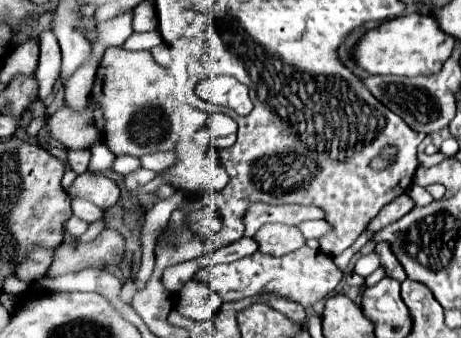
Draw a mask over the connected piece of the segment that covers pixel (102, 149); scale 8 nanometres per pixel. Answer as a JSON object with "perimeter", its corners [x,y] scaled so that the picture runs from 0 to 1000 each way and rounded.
{"perimeter":[[[210,414],[193,447],[197,453],[193,482],[193,506],[197,512],[232,512],[232,506],[245,500],[249,459],[232,441],[232,429],[223,414]]]}

